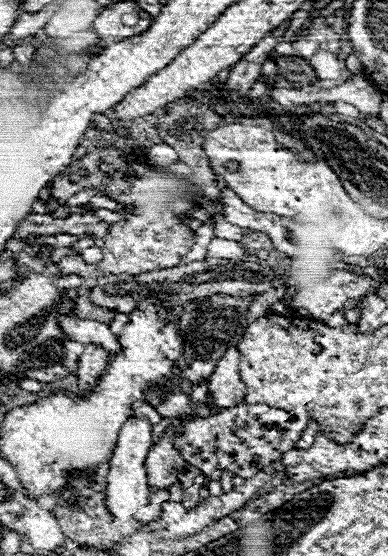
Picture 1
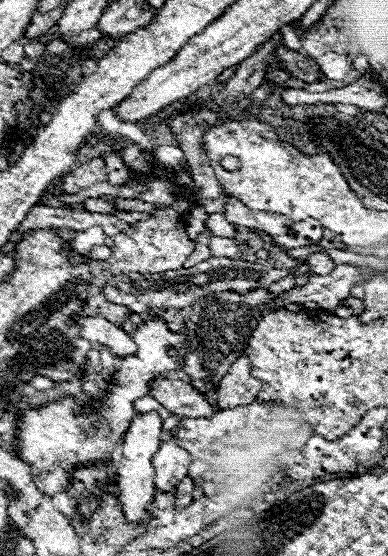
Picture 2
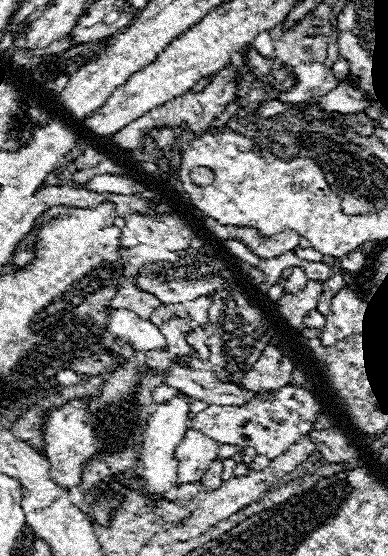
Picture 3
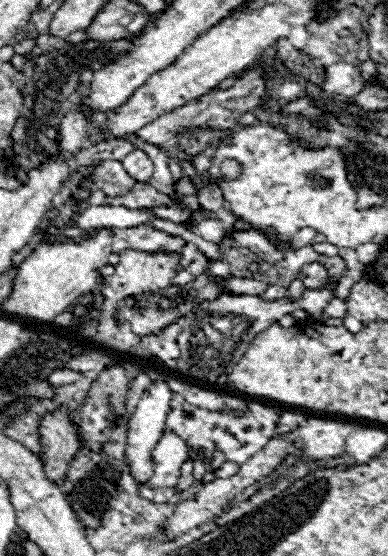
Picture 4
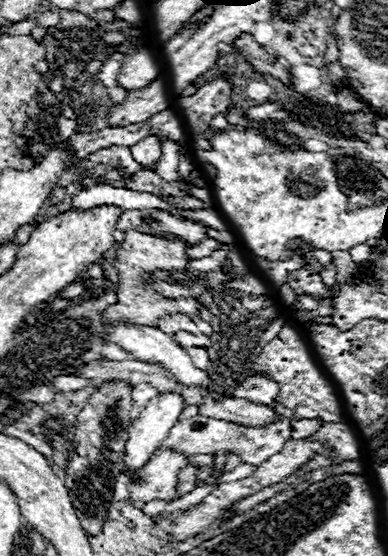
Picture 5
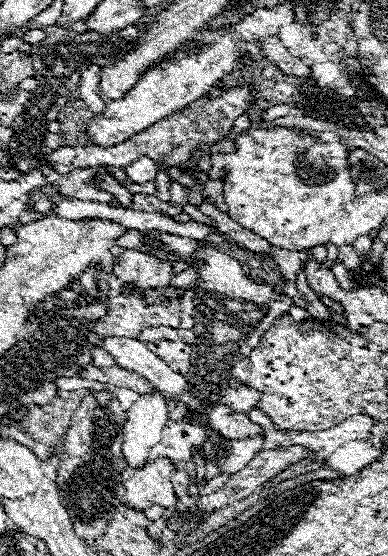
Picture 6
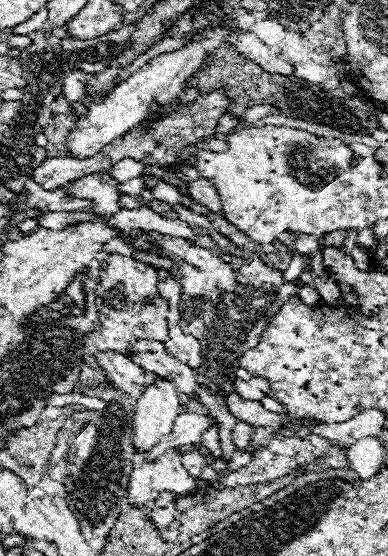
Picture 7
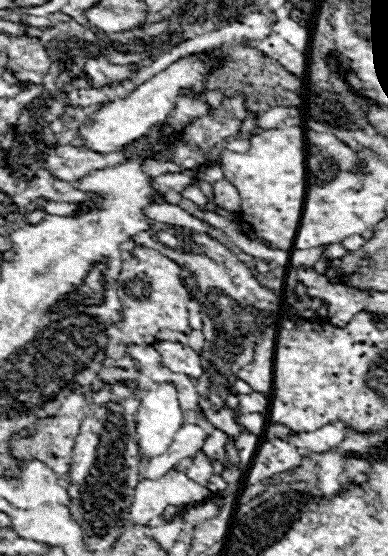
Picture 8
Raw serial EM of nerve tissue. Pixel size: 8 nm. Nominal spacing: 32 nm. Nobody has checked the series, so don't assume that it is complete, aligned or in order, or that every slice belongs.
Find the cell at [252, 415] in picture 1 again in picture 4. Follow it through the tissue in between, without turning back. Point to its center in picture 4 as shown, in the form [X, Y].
[238, 438]

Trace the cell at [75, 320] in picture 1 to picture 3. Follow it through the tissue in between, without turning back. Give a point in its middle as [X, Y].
[123, 324]

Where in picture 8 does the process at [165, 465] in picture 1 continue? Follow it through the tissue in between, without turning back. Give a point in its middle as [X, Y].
[151, 497]

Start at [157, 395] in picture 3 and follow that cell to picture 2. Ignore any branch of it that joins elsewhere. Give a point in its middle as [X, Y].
[147, 404]

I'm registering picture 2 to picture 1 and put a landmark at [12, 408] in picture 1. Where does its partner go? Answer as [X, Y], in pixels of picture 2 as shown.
[19, 405]

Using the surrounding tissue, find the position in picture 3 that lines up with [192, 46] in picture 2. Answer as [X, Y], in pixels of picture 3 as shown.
[174, 51]

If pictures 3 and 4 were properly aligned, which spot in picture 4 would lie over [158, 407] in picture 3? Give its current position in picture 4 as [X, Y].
[143, 399]

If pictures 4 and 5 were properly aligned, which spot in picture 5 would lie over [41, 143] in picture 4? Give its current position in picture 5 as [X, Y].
[55, 120]

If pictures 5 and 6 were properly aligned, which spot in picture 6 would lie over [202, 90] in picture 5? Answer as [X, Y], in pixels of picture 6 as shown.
[232, 89]

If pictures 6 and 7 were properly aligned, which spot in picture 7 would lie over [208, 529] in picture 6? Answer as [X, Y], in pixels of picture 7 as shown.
[227, 511]

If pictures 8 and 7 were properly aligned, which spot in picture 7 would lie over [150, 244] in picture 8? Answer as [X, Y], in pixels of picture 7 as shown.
[125, 252]

